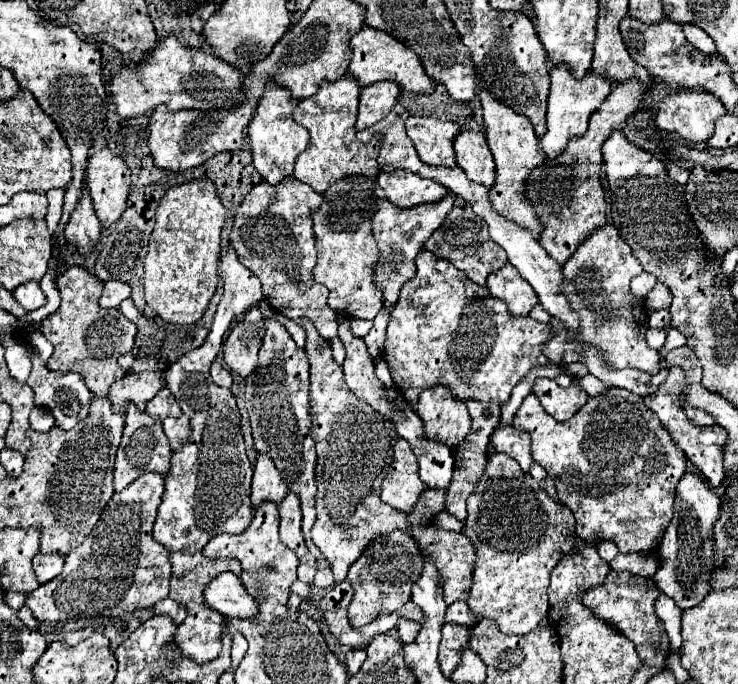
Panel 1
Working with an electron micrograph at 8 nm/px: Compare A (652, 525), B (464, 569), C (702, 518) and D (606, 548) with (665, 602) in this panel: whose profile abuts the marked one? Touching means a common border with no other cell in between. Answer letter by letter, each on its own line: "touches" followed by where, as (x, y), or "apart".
A: apart
B: apart
C: touches (673, 600)
D: apart

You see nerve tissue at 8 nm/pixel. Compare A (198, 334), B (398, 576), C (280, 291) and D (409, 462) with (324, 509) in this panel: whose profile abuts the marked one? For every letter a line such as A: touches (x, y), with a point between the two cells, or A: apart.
A: apart
B: touches (369, 543)
C: touches (314, 327)
D: touches (382, 482)

